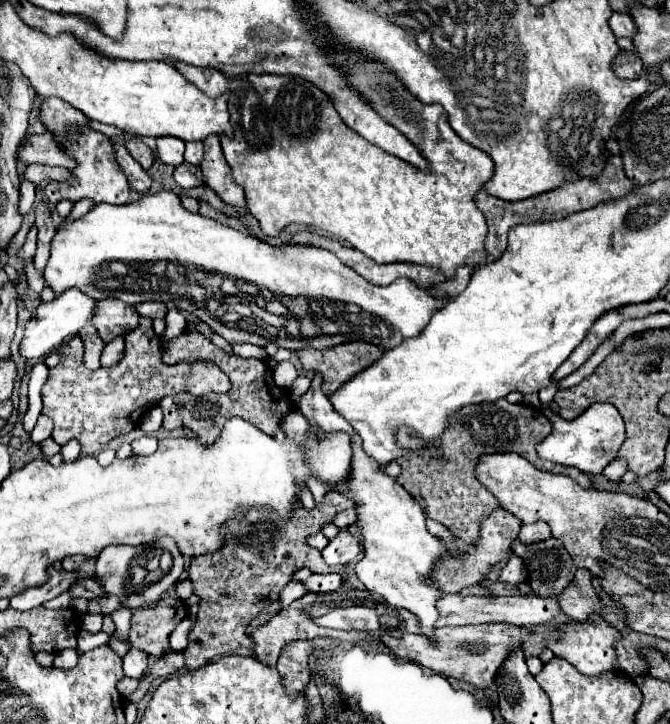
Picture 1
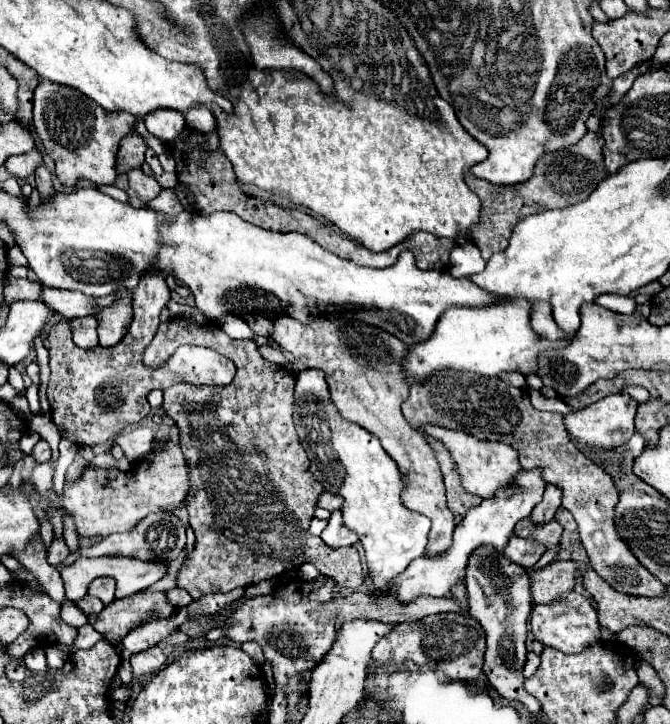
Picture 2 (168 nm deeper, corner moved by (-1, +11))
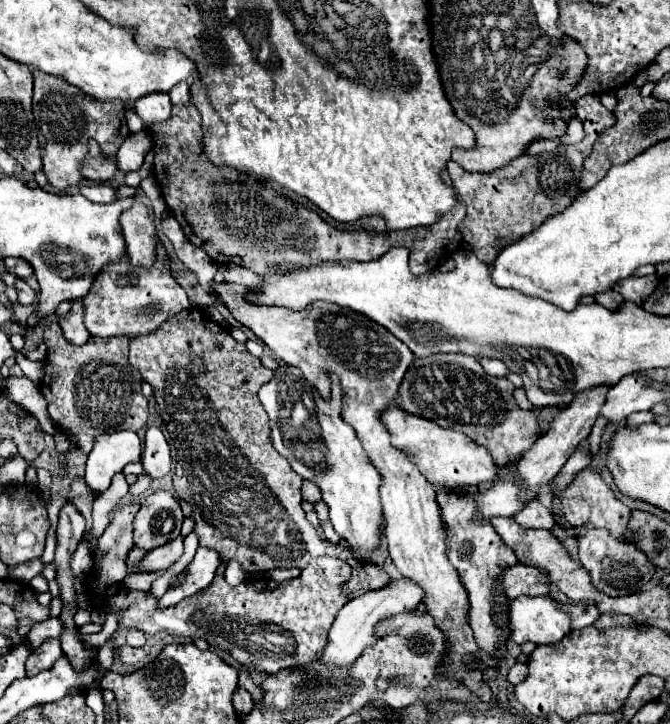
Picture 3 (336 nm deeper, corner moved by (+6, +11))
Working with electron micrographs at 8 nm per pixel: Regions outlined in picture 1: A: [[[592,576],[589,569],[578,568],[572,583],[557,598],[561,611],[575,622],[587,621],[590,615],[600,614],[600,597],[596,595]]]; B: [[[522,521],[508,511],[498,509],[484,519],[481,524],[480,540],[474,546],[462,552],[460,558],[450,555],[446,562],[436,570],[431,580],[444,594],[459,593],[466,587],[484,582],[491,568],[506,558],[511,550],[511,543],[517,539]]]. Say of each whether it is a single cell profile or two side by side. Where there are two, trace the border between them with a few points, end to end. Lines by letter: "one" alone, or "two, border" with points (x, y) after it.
A: one
B: one

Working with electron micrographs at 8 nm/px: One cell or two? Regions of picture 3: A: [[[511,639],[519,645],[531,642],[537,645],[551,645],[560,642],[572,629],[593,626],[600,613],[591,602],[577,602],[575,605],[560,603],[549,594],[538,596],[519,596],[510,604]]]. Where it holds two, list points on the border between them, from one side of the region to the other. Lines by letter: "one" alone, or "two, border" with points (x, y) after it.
A: two, border (559, 602), (570, 614), (570, 625), (572, 628)

